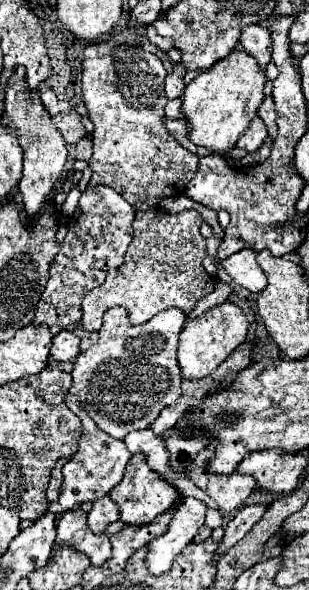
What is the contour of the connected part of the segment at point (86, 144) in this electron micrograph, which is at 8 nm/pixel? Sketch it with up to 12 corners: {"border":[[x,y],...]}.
{"border":[[82,138],[76,145],[76,159],[89,161],[92,139]]}

